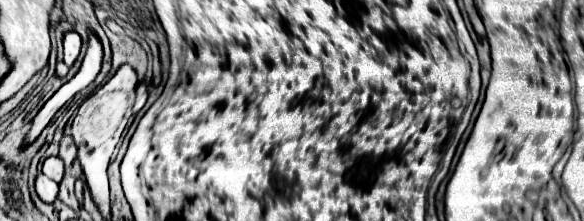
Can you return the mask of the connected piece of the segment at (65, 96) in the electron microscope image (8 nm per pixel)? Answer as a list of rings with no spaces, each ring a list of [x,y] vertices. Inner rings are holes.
[[[87,30],[87,32],[89,32],[89,40],[87,40],[89,48],[87,48],[87,54],[85,54],[85,58],[83,58],[81,70],[79,70],[67,84],[63,84],[63,86],[43,104],[43,108],[37,112],[37,116],[35,116],[33,122],[31,122],[29,132],[27,132],[25,138],[23,138],[23,146],[25,146],[25,148],[37,140],[37,136],[39,136],[39,134],[43,132],[43,128],[53,120],[53,116],[57,114],[57,110],[59,110],[65,102],[69,102],[79,90],[87,88],[87,86],[97,78],[97,74],[101,72],[101,64],[103,64],[103,48],[101,48],[101,42],[99,42],[99,38],[93,34],[93,30]]]

